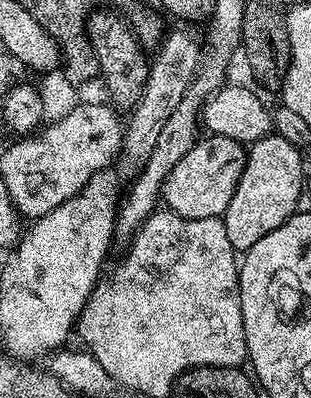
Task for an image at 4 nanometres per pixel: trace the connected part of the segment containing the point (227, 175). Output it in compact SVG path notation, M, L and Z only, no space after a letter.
M208 133L173 164L173 172L165 176L161 202L166 209L186 218L222 216L233 198L234 190L245 168L248 147L229 136Z

